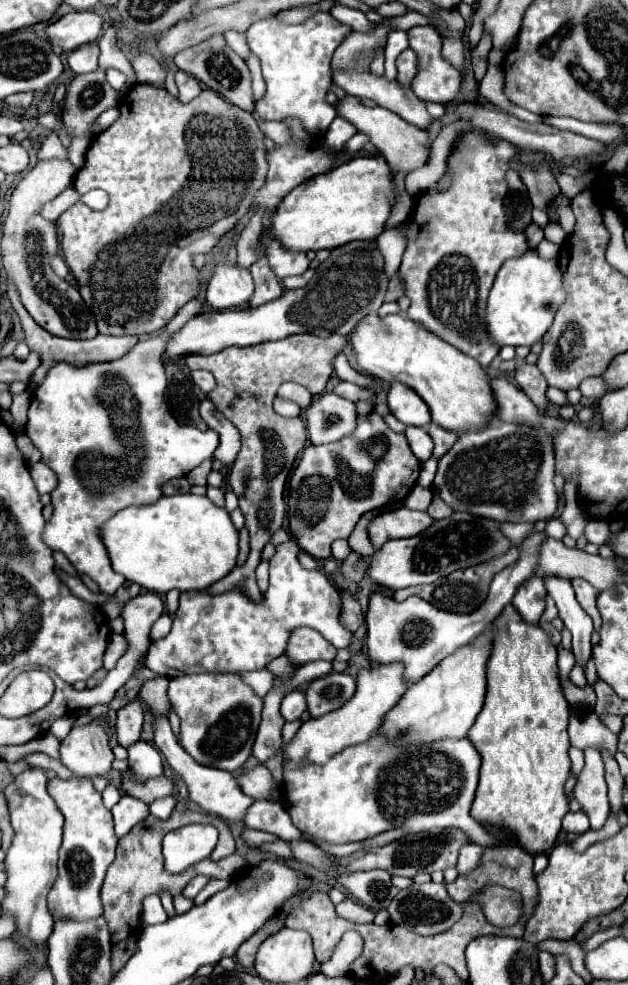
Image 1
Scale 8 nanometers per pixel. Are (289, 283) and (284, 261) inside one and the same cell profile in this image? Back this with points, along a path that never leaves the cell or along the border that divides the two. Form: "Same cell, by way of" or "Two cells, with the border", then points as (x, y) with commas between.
Two cells, with the border (281, 280), (286, 279), (286, 277), (303, 275), (309, 269), (309, 266), (311, 266)

